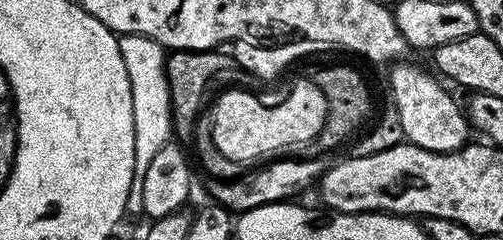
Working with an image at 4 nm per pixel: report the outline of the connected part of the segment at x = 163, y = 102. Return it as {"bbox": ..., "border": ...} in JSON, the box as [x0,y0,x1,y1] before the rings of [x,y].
{"bbox":[118,34,174,215],"border":[[[123,34],[118,37],[119,56],[127,64],[127,76],[131,80],[131,112],[135,116],[135,168],[131,176],[131,188],[127,192],[126,215],[145,214],[143,208],[143,180],[147,177],[147,167],[159,153],[159,148],[170,145],[174,137],[171,96],[165,75],[166,47],[160,46],[142,34]]]}

